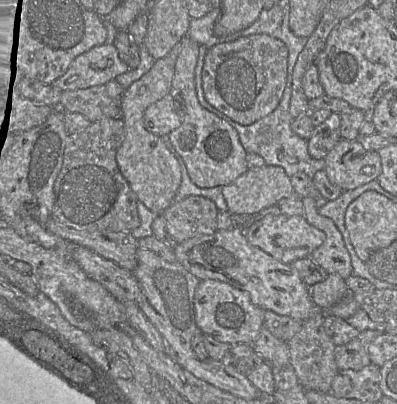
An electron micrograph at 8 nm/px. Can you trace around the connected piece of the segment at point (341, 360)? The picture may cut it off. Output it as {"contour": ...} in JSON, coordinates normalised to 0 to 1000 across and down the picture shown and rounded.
{"contour":[[[917,817],[869,854],[846,856],[844,891],[854,916],[909,916],[935,899],[927,856],[957,827],[952,817]]]}

